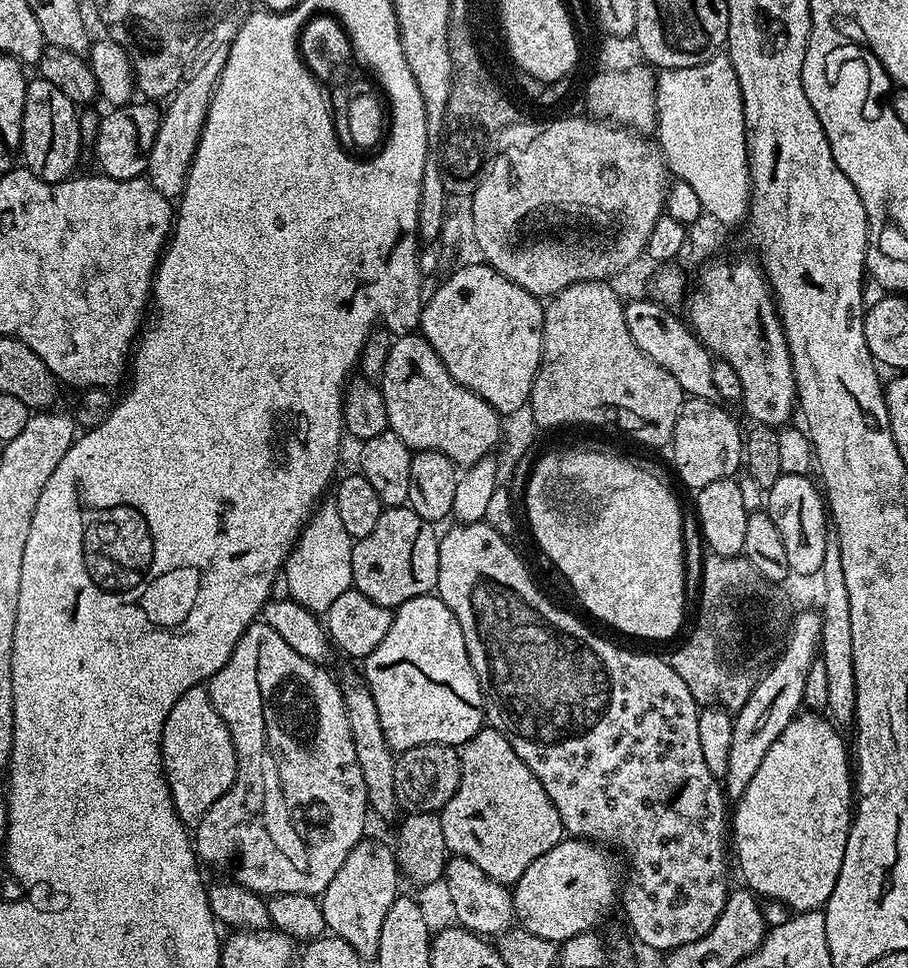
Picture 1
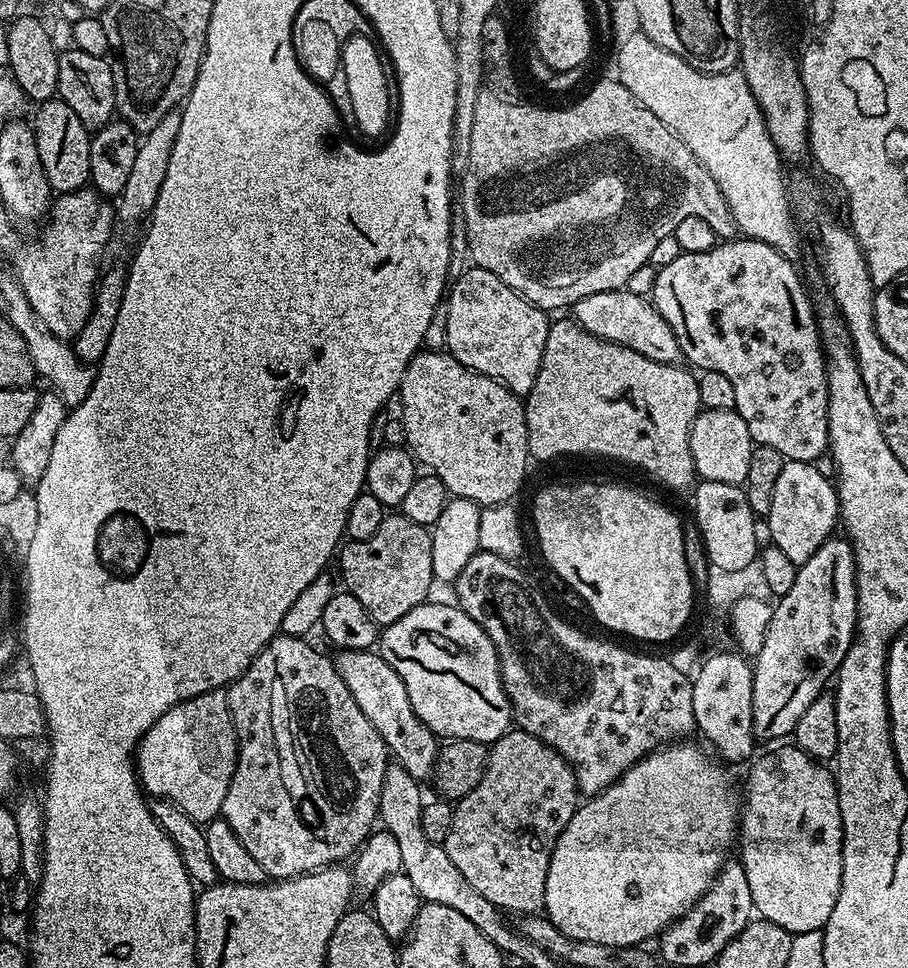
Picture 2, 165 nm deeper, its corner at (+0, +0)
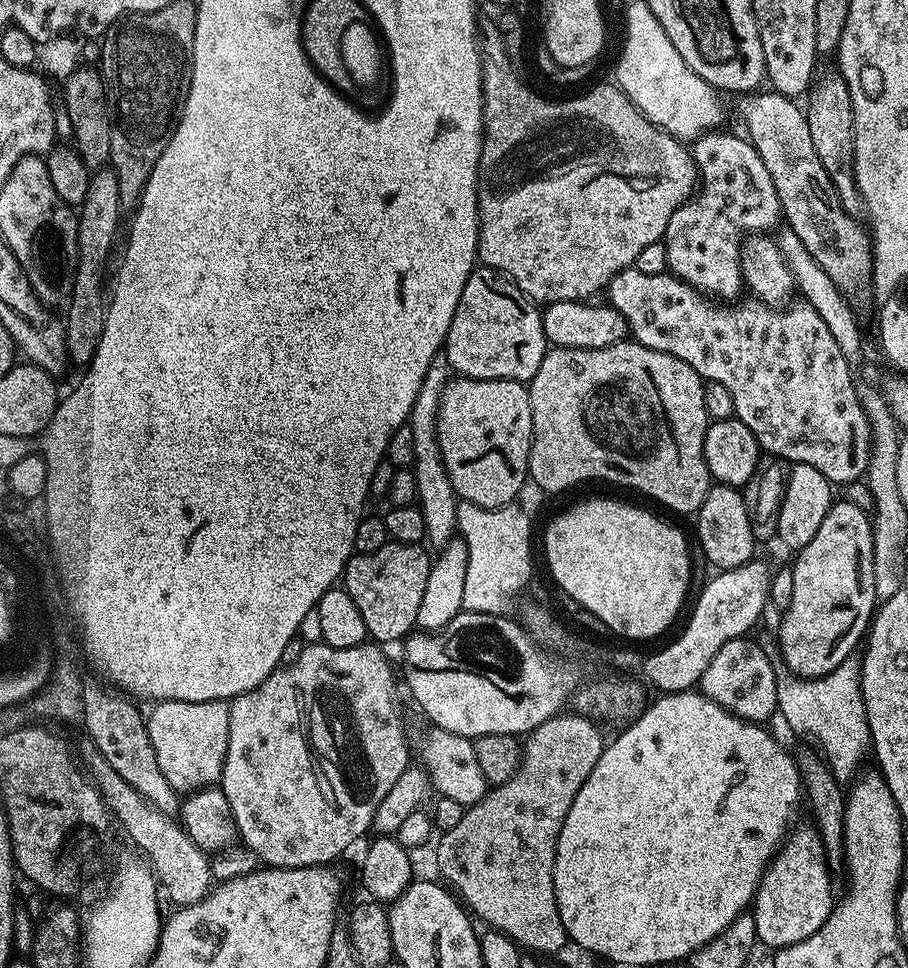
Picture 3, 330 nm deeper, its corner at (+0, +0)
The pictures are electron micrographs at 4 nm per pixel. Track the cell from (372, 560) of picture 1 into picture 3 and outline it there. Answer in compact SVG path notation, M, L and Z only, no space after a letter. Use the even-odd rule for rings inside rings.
M389 542L374 554L353 554L344 568L342 586L354 598L354 606L362 613L368 636L373 641L403 641L416 628L418 606L426 591L426 578L430 578L432 560L420 544Z

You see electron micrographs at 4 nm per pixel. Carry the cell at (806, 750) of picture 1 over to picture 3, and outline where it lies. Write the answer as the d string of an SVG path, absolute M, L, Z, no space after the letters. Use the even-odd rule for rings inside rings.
M811 827L795 832L780 845L780 851L772 857L764 871L756 891L754 911L751 913L756 923L756 939L769 950L794 946L810 938L810 934L824 925L834 907L829 880L831 877L820 837Z

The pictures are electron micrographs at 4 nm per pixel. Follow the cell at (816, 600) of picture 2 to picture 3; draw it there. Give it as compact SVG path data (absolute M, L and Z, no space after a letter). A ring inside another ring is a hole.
M843 498L837 499L822 518L818 534L795 556L796 564L791 565L794 598L790 598L790 606L782 614L778 647L792 674L803 678L822 676L857 651L878 607L869 513Z

